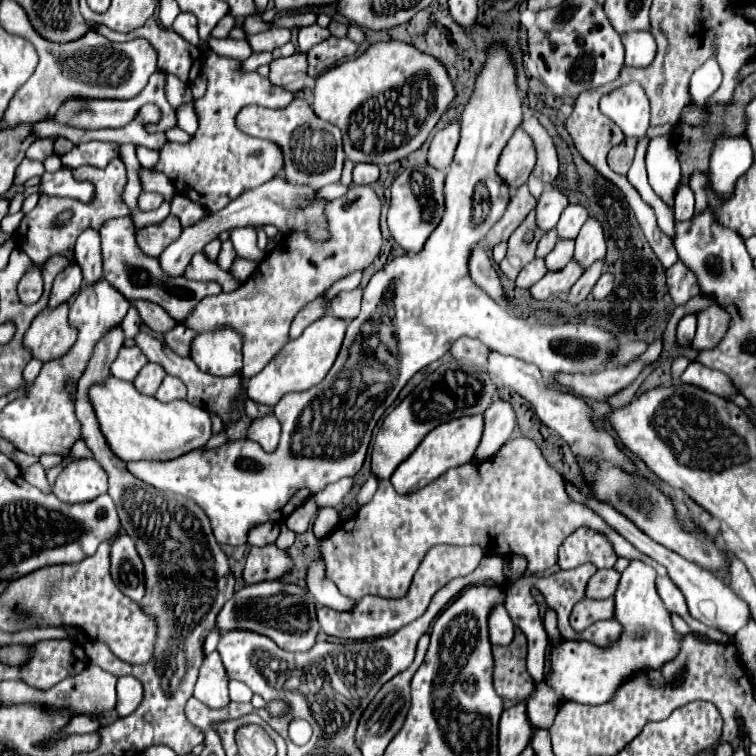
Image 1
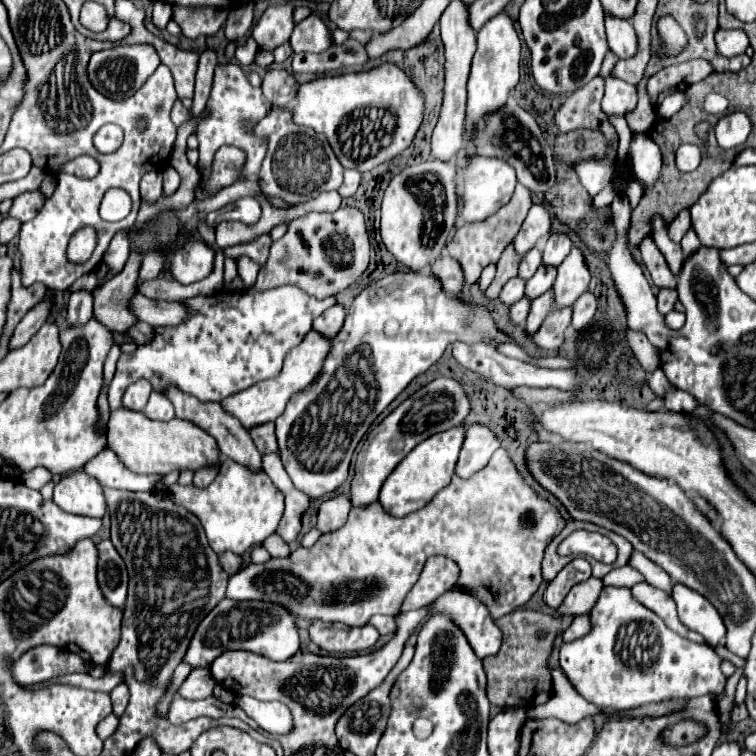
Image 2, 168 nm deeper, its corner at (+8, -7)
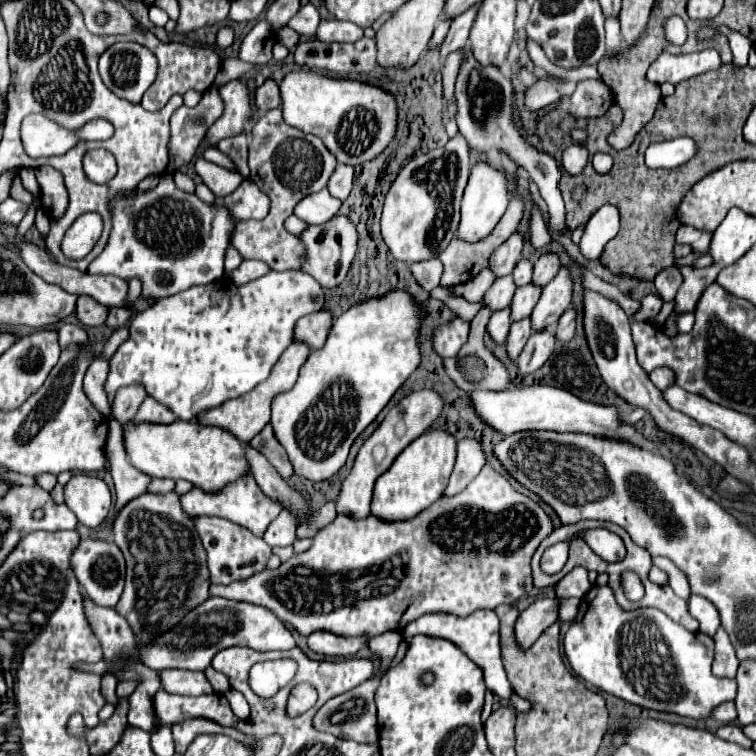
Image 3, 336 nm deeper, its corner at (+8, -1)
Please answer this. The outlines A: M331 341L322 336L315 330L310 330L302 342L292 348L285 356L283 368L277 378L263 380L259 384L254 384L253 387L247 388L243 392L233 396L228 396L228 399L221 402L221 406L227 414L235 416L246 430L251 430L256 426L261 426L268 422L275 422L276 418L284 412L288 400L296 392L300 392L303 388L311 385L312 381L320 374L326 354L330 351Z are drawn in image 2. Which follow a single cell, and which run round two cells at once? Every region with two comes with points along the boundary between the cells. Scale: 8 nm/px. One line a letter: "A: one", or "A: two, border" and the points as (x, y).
A: one

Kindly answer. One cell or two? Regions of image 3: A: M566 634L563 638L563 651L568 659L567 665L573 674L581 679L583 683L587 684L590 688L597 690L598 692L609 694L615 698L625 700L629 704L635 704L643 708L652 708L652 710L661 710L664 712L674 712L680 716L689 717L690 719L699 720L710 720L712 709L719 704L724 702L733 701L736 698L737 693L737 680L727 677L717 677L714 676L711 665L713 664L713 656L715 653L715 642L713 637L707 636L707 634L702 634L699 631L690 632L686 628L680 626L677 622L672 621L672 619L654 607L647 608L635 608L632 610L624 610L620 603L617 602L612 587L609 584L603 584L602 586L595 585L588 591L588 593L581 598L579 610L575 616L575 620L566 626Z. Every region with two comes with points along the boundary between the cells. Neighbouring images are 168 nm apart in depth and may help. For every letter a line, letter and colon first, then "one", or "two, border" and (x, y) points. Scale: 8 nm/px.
A: one

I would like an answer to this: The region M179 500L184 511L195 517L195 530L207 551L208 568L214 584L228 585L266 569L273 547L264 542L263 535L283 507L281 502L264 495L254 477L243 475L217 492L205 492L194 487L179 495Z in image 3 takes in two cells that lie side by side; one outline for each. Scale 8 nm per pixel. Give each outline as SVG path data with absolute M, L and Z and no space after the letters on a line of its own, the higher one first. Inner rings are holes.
M243 475L224 486L217 492L205 492L201 488L194 487L188 493L179 495L181 506L188 515L193 517L219 517L235 522L249 530L256 537L263 538L268 526L277 518L283 510L281 502L274 501L268 495L264 495L262 489L251 475Z
M195 517L195 525L207 551L208 568L214 584L228 585L266 569L273 547L266 544L263 538L256 537L243 526L226 518Z

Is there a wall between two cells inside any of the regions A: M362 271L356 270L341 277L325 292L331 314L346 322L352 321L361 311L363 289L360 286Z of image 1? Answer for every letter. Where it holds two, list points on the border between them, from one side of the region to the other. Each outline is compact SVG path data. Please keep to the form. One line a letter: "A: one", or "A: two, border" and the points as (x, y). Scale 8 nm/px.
A: two, border (358, 287), (340, 291), (328, 301)

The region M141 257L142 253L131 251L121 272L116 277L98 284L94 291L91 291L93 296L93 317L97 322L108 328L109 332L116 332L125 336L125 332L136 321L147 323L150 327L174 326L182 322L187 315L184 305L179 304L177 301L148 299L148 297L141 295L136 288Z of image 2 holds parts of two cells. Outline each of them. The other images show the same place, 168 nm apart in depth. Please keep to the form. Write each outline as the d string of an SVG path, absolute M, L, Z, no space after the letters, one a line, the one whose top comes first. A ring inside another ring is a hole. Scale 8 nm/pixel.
M131 251L126 265L116 277L98 284L93 296L93 317L108 328L109 332L125 336L128 328L135 324L137 318L128 309L128 301L138 289L136 281L140 268L142 253Z
M140 291L132 295L128 301L128 309L137 321L147 323L150 327L174 326L187 315L186 308L179 302L148 299Z

